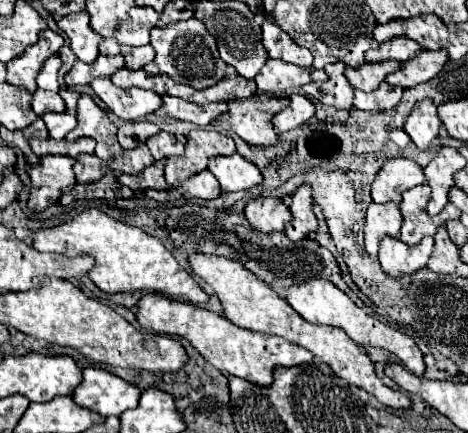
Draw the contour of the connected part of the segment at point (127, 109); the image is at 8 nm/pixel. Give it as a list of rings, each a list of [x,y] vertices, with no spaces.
[[[101,77],[93,79],[91,87],[95,95],[121,119],[125,121],[139,121],[145,115],[155,113],[157,107],[161,107],[161,97],[155,91],[149,89],[121,89],[111,79]]]

